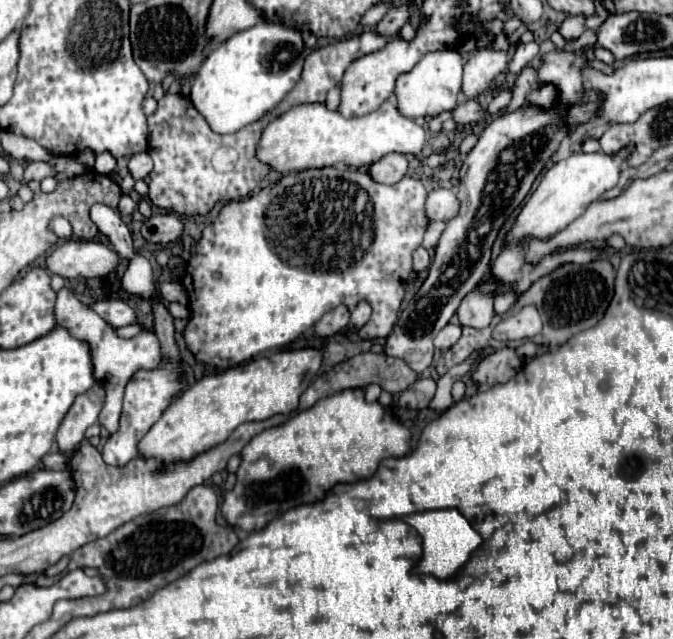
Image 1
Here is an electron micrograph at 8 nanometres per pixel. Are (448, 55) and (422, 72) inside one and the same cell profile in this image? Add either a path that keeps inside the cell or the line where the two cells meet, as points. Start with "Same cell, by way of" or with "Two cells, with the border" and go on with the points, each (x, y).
Same cell, by way of (423, 71)

